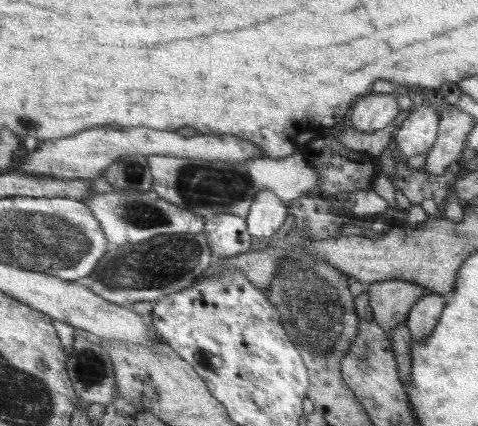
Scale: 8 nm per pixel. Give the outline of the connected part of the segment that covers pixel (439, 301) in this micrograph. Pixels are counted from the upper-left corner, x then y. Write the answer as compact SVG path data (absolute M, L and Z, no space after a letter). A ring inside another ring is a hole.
M431 293L425 296L411 308L406 322L410 330L411 340L422 341L428 339L437 324L437 319L444 311L446 304L452 297L451 293L441 295Z

